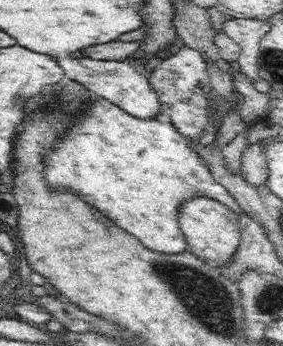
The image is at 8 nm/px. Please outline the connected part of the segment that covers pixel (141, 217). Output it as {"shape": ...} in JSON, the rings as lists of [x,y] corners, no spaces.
{"shape":[[[91,97],[90,110],[86,116],[76,120],[72,132],[58,142],[54,154],[46,158],[46,180],[56,186],[72,188],[82,194],[86,202],[104,212],[112,222],[116,222],[126,232],[134,234],[148,250],[164,254],[180,254],[188,250],[187,240],[181,231],[178,216],[180,204],[194,196],[207,196],[218,200],[236,214],[242,212],[240,205],[230,193],[218,184],[199,154],[192,149],[186,137],[177,132],[166,116],[156,116],[152,120],[138,120],[101,97]]]}

